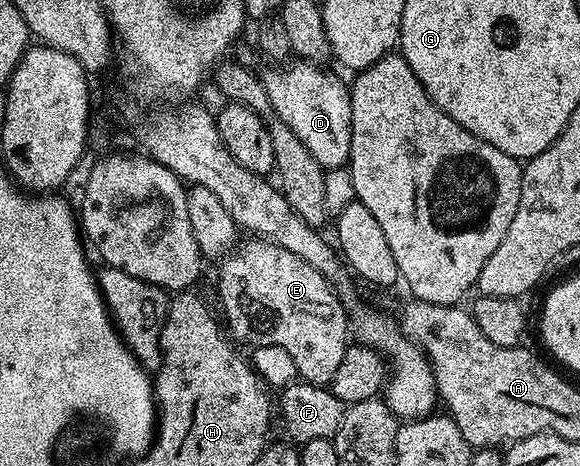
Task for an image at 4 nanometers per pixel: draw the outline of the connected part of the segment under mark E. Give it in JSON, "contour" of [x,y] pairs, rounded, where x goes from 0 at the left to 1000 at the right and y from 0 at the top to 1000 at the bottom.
{"contour":[[[440,509],[429,515],[429,521],[416,519],[403,543],[378,567],[379,650],[393,682],[391,717],[409,738],[429,736],[429,747],[434,749],[452,740],[486,740],[486,749],[493,749],[493,758],[507,766],[510,803],[522,820],[571,824],[576,800],[583,800],[583,783],[590,783],[590,766],[603,742],[603,676],[597,659],[593,667],[579,635],[581,618],[566,605],[560,590],[548,586],[541,569],[521,560],[521,552],[507,552],[500,534],[486,534]]]}

